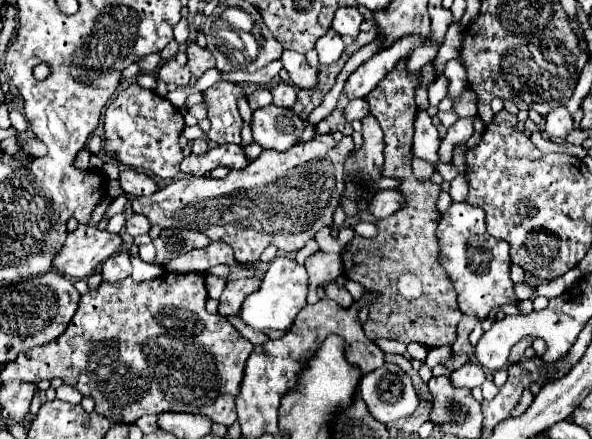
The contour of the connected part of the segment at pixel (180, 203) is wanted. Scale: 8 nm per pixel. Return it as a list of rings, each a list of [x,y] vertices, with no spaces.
[[[318,134],[316,138],[296,144],[286,152],[262,150],[262,154],[254,162],[250,162],[242,170],[232,170],[226,178],[176,178],[152,196],[134,198],[132,208],[136,214],[144,214],[152,224],[158,224],[160,228],[186,228],[202,232],[210,240],[220,238],[234,248],[236,262],[254,264],[270,244],[284,252],[300,250],[310,238],[316,236],[316,232],[326,226],[332,226],[332,214],[340,204],[340,196],[344,190],[342,162],[344,156],[336,154],[336,142],[332,134]]]

